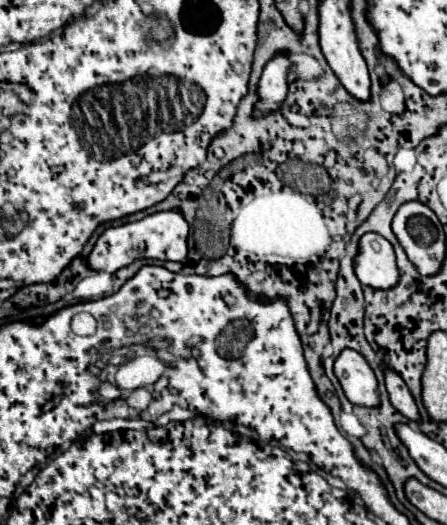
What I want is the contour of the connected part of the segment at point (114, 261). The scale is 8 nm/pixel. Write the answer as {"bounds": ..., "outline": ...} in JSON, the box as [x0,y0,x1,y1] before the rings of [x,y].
{"bounds":[87,210,189,272],"outline":[[[175,210],[157,212],[157,214],[151,214],[151,216],[145,216],[143,220],[137,220],[137,222],[111,226],[99,236],[97,244],[93,246],[93,250],[87,258],[87,266],[91,270],[117,272],[119,268],[131,264],[137,258],[155,258],[155,260],[181,262],[187,256],[187,234],[189,234],[189,224]]]}

